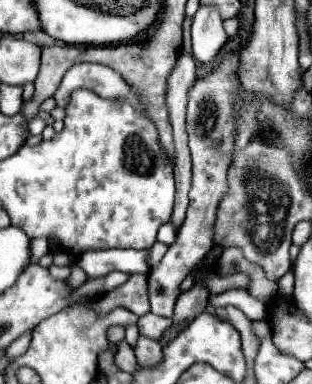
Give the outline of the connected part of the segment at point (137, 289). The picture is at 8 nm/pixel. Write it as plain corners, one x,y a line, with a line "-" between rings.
132,274
130,280
126,284
122,284
120,288
108,292
106,296
100,296
96,300
90,300
94,304
94,308
100,314
110,312
116,306
122,306
130,312
134,312
136,316
144,316
146,312
150,312
150,302
148,302
148,288
146,288
146,276
142,274

